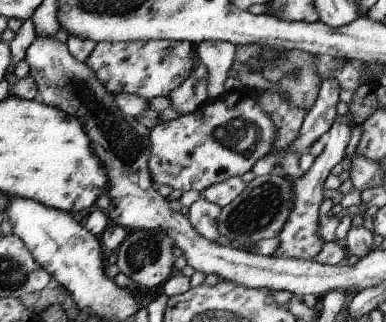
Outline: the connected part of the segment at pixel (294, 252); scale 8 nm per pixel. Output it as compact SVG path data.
M347 112L343 116L338 116L330 130L328 130L328 142L326 142L326 148L320 156L314 160L314 164L310 166L304 176L300 178L293 178L291 181L294 186L294 208L284 224L284 228L277 238L280 238L280 246L276 248L273 256L280 256L280 258L300 258L300 259L312 259L317 256L323 246L323 239L319 233L319 209L322 205L323 199L323 185L326 179L330 176L330 172L337 164L341 164L341 161L345 158L346 148L350 142L352 128L355 126L354 120L352 120L353 114Z

